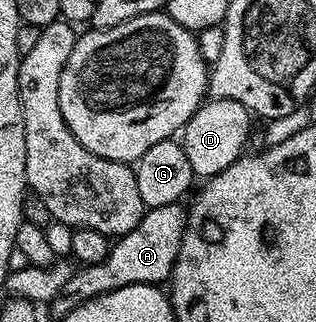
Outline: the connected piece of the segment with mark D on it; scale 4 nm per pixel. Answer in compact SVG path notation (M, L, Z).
M233 99L204 100L199 110L187 120L181 130L181 144L189 167L193 167L196 178L215 177L239 157L244 156L247 136L251 133L253 115L241 103Z

